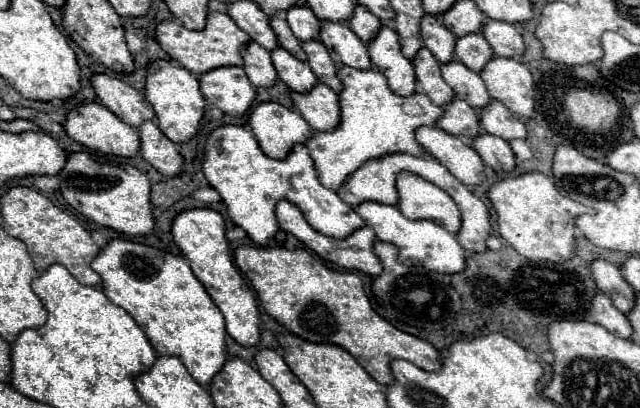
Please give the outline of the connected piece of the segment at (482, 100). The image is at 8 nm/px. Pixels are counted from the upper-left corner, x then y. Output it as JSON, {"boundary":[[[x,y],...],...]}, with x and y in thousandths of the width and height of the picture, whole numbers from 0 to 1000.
{"boundary":[[[708,147],[702,157],[689,162],[695,201],[711,221],[711,235],[727,245],[739,265],[758,265],[767,250],[767,235],[752,196],[752,186],[739,172],[733,172],[717,147]]]}

